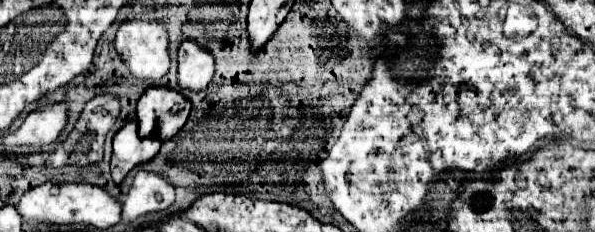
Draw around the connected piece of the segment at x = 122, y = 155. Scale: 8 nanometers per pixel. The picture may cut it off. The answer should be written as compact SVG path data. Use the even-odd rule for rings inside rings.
M127 122L113 138L113 158L111 158L111 176L115 184L121 184L123 178L135 168L149 162L161 148L157 138L139 138L137 124Z

